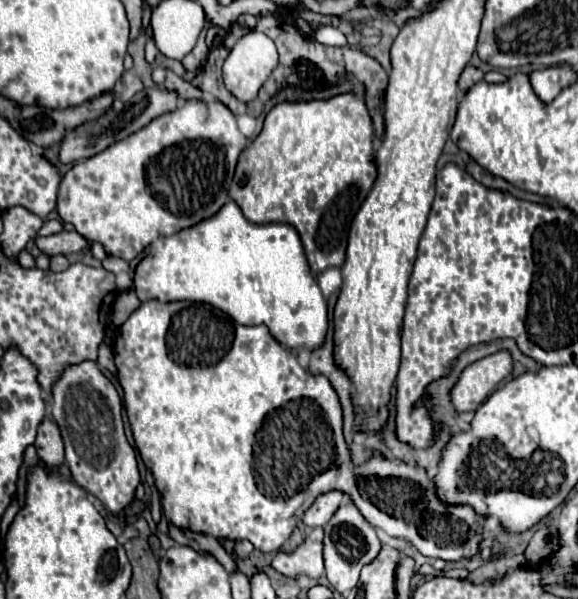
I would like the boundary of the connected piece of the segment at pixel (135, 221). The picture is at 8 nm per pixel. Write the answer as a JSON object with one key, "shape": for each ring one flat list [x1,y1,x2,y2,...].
{"shape":[[185,101,183,105,179,105,173,113,165,113,165,117,157,117,153,119,149,125,145,125,145,129,139,129,137,133,125,137,123,141,117,141,113,145,109,145,107,149,103,149,101,153,73,165,61,179,61,185,59,185,59,195,57,195,57,213,59,217,65,221,65,223,73,223,75,231,85,237,87,241,97,241,105,247,105,251,109,255,115,255,115,257,121,257,125,261,131,261,135,259,151,241,155,241,157,237,165,237,165,235,173,235,189,225,195,225,197,221,203,221,211,215,215,215,221,205,227,203,229,199,229,185,231,185,231,179,233,179,233,171,235,171,235,163,237,163,237,157,239,153,245,149,247,145,247,139,245,135,239,131,237,127,237,121,233,117,233,113,219,101]]}

